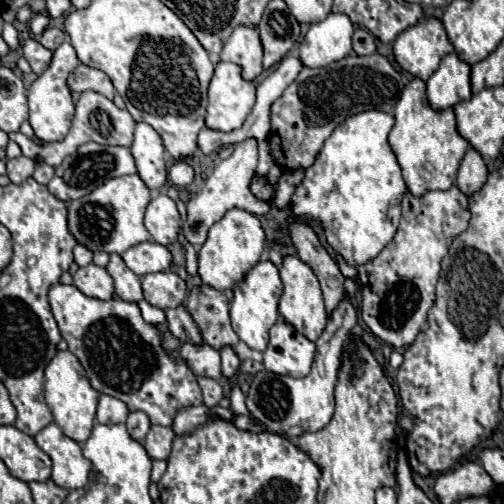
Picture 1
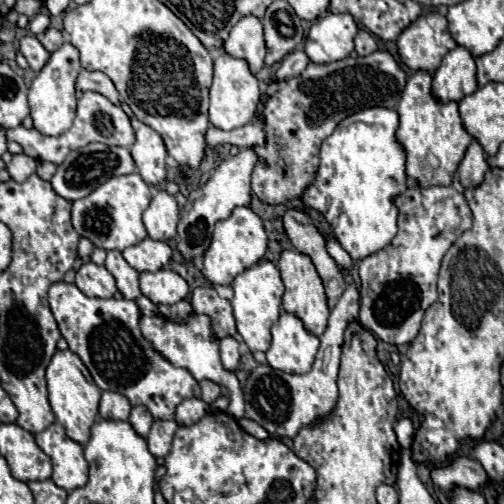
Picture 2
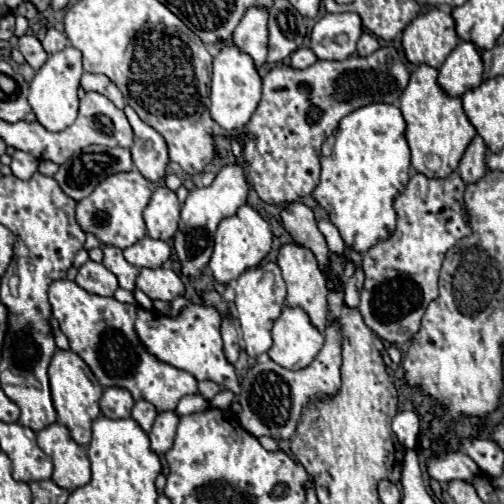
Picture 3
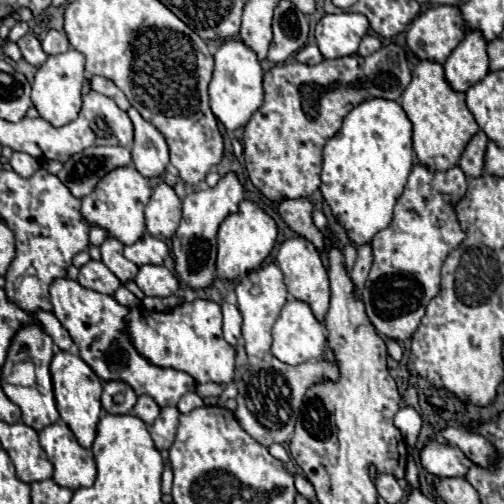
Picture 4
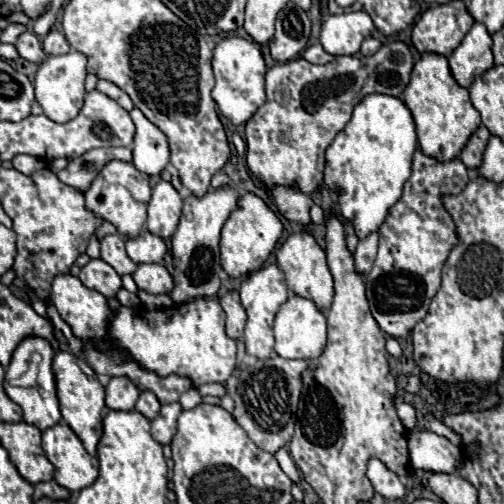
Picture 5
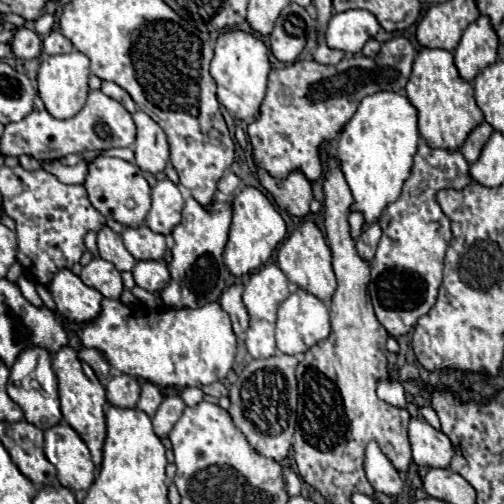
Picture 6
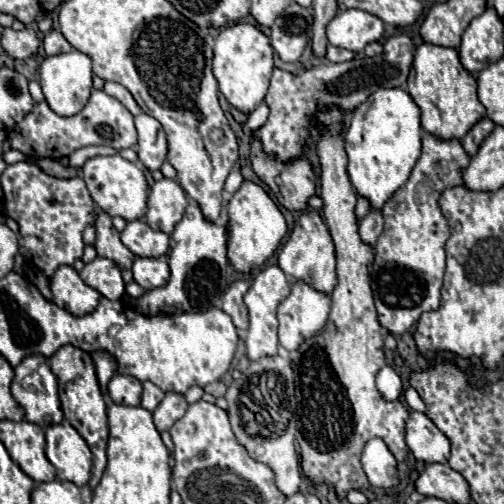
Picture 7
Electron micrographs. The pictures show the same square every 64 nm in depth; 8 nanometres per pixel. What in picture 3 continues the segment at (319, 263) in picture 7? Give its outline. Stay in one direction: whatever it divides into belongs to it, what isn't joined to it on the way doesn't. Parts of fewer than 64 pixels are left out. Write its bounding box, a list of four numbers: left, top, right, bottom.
[278,244,328,332]

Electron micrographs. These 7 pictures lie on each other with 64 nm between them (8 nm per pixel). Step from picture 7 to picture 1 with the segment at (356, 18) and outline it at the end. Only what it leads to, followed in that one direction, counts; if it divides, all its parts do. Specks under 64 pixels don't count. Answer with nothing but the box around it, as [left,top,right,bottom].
[298,14,354,68]

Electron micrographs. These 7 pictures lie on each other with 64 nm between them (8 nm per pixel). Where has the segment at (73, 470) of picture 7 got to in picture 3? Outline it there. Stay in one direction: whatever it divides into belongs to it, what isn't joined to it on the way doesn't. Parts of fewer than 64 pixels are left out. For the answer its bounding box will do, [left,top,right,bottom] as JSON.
[38,424,90,490]

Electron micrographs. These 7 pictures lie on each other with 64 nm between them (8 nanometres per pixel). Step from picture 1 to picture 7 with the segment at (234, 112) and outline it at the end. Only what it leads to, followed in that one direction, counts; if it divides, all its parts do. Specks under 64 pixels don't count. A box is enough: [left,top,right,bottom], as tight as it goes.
[212,24,274,114]

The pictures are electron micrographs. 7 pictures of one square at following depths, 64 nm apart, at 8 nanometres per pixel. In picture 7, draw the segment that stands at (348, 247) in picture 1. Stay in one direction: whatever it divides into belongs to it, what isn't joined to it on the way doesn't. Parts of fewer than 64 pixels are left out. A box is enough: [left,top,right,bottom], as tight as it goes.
[344,88,420,210]

